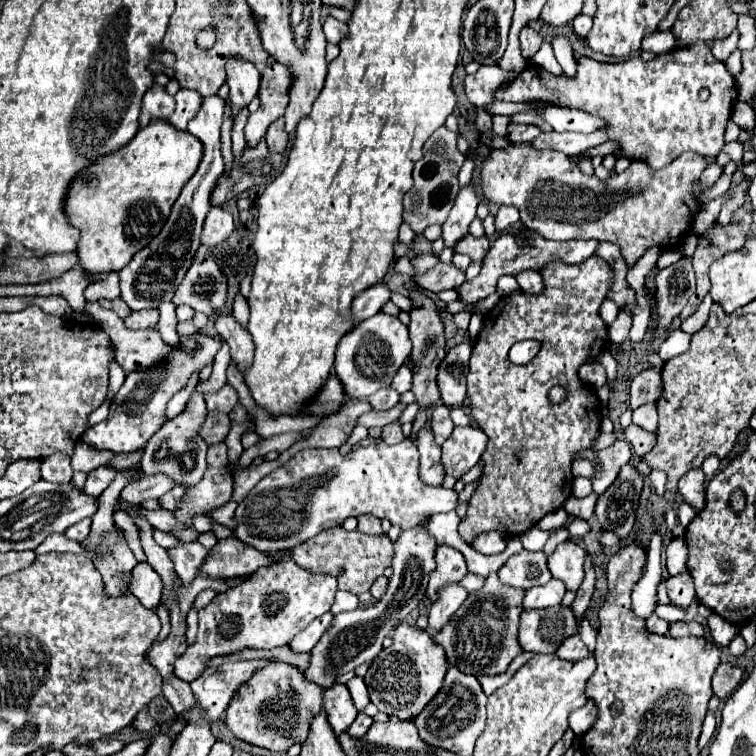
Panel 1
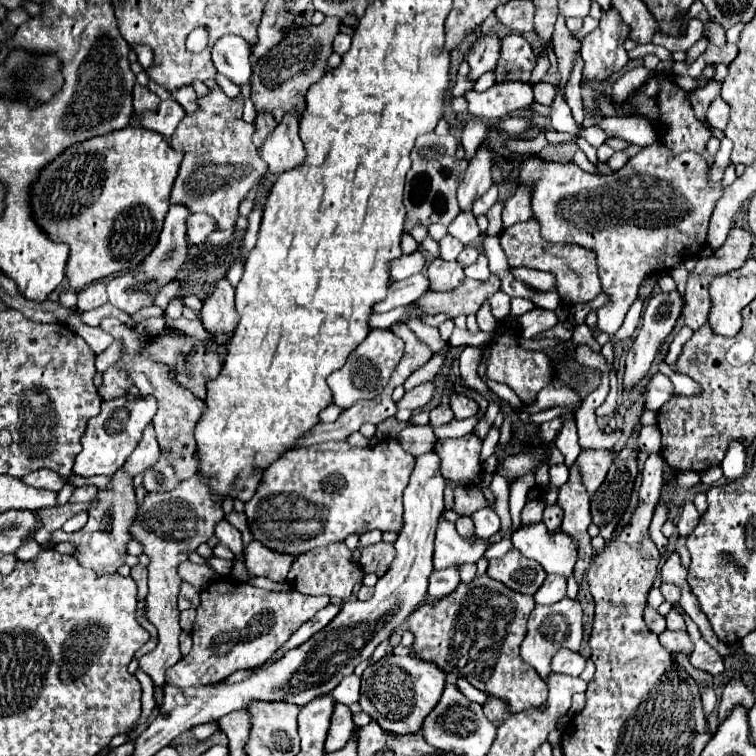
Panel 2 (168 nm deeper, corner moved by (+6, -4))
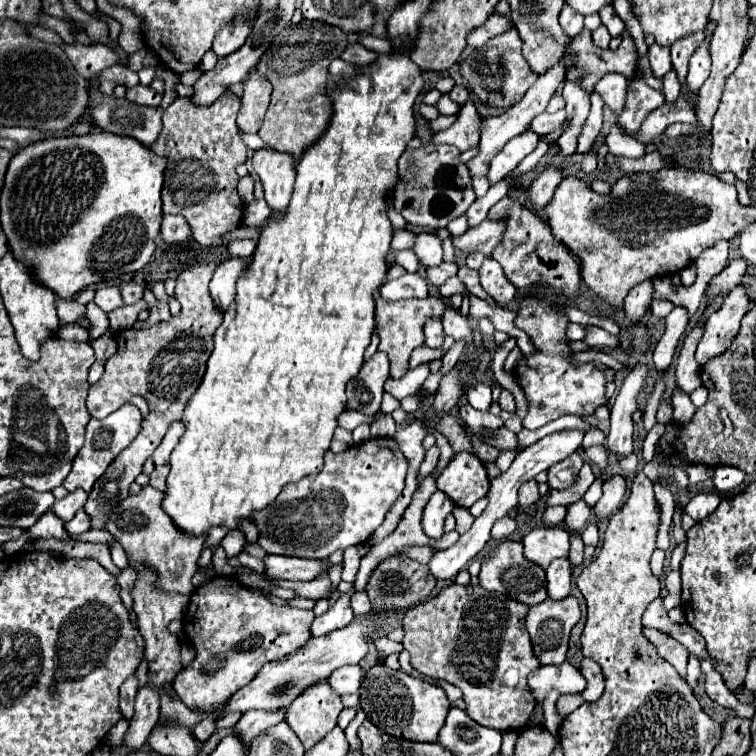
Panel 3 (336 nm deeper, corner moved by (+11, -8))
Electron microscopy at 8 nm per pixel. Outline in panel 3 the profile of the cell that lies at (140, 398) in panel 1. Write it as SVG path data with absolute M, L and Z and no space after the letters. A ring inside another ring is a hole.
M127 403L123 407L119 407L115 413L111 413L109 417L97 421L91 419L87 423L87 435L85 435L85 445L81 447L81 451L77 453L77 459L73 459L73 467L71 473L67 475L63 487L67 491L75 491L75 489L83 489L85 493L89 493L93 489L93 483L105 473L105 467L109 467L109 463L137 437L137 431L141 429L141 411L133 405Z

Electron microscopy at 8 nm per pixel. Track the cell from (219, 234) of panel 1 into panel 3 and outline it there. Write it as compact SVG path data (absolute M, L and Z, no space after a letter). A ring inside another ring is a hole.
M163 215L161 237L165 243L181 243L189 239L189 229L185 229L185 219L179 215Z

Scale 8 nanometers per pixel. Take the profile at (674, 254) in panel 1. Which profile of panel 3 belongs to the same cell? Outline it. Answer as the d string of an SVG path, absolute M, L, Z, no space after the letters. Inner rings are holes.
M653 301L651 303L651 311L653 311L653 315L657 315L657 317L667 317L671 311L673 311L673 303L669 303L669 301Z

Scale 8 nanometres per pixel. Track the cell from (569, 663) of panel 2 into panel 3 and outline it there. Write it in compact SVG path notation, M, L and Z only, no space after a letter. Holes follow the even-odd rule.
M567 661L561 663L561 665L539 667L537 671L533 671L527 677L527 683L529 683L529 689L533 693L533 699L543 705L545 729L551 735L557 735L559 725L563 721L555 711L557 699L565 693L573 693L573 695L583 693L585 687L587 687L587 681L581 675L581 671Z

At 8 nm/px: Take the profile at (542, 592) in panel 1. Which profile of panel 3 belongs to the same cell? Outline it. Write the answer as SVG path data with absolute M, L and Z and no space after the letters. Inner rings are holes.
M569 557L553 559L551 565L547 567L547 591L551 599L561 599L569 595L571 587L571 561Z

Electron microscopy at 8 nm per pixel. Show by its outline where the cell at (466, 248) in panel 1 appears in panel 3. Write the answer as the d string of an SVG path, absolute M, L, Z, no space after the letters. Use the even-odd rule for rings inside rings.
M417 235L413 253L419 257L419 261L425 267L433 267L443 261L443 249L441 249L441 239L435 235Z

